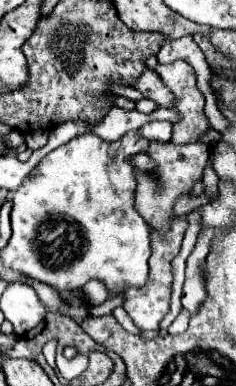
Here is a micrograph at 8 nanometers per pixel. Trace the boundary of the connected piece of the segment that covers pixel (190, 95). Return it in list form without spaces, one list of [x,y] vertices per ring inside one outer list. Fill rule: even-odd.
[[[174,61],[168,65],[158,65],[156,73],[162,77],[166,87],[176,95],[178,103],[174,109],[182,113],[182,121],[174,123],[172,143],[188,145],[202,139],[210,129],[210,123],[204,115],[204,97],[196,89],[196,73],[186,61]]]

